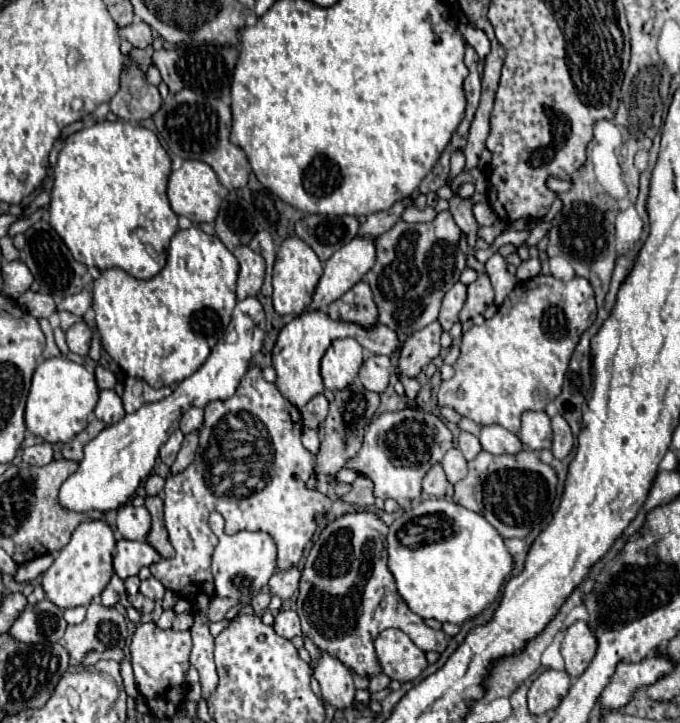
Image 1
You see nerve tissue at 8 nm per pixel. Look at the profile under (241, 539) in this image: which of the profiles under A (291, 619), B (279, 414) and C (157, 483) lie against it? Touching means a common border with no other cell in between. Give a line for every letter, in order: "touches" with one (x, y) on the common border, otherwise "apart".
A: apart
B: touches (231, 534)
C: apart

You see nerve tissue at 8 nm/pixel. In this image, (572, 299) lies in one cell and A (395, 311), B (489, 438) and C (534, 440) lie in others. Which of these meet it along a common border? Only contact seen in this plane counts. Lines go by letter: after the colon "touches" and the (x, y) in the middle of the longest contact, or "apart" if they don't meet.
A: apart
B: touches (502, 426)
C: touches (526, 411)

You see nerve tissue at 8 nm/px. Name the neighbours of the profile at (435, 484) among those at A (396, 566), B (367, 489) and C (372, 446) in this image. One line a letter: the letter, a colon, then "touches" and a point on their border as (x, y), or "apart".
A: touches (435, 496)
B: apart
C: touches (425, 474)

